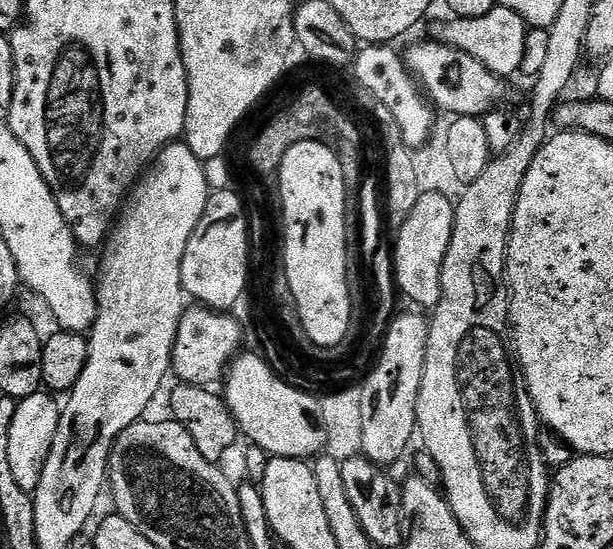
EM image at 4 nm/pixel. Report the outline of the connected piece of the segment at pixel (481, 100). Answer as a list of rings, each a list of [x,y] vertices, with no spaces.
[[[419,41],[405,50],[405,62],[412,77],[419,83],[427,100],[436,110],[444,109],[455,117],[484,118],[507,93],[508,82],[491,73],[473,55],[461,52],[442,42]]]

